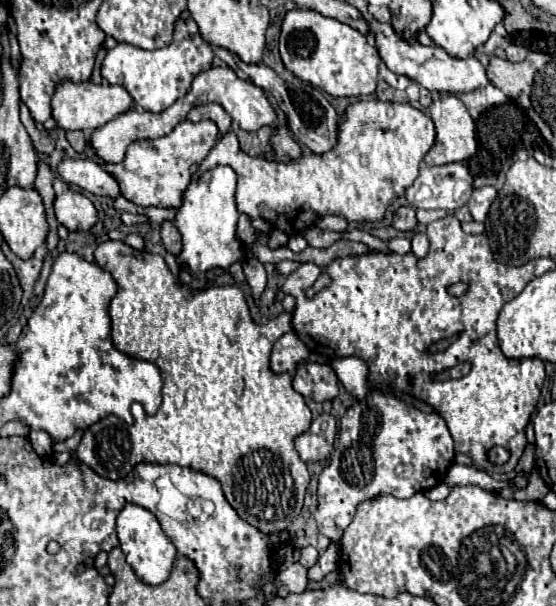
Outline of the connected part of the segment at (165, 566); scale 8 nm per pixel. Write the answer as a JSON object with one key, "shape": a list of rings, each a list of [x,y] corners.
{"shape":[[[128,503],[116,521],[116,529],[118,529],[118,539],[120,539],[120,549],[126,555],[128,565],[134,569],[134,573],[146,583],[146,585],[160,585],[168,579],[170,571],[172,571],[172,563],[176,559],[176,547],[174,543],[166,537],[166,533],[162,531],[156,515],[140,505],[132,505]]]}

